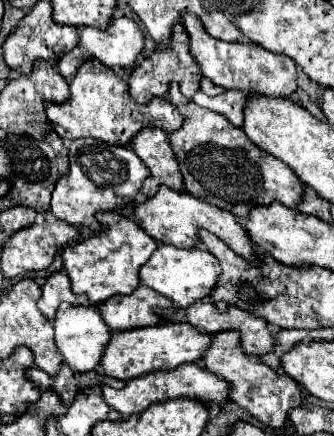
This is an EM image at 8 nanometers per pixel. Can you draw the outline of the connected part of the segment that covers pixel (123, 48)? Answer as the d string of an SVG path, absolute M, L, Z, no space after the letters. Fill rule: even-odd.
M127 16L113 18L105 30L99 30L99 28L79 28L79 36L81 36L81 42L77 42L77 46L73 48L73 56L71 56L71 52L65 52L65 56L61 56L61 60L55 62L57 70L61 72L61 76L65 80L71 80L73 74L77 72L77 70L71 70L71 62L79 62L81 64L85 58L93 56L99 62L103 62L105 66L129 68L129 66L133 66L133 62L137 60L137 56L139 56L139 52L143 48L141 28Z

